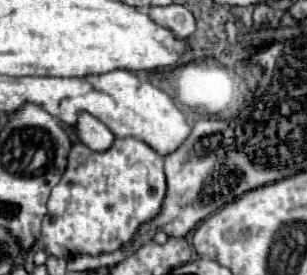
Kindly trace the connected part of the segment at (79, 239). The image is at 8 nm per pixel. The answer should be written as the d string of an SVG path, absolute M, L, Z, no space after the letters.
M133 137L115 139L113 147L105 153L91 151L83 143L77 143L69 153L65 175L51 191L39 247L47 255L57 257L115 251L131 241L143 221L159 213L165 189L163 157L147 143Z

